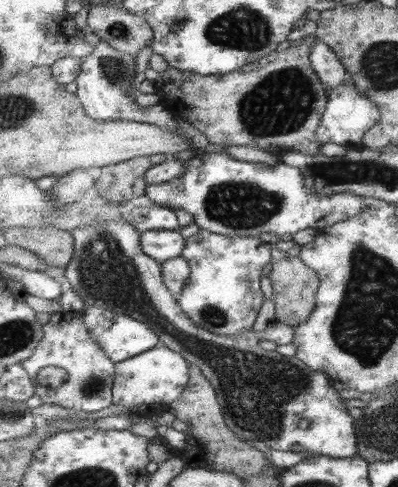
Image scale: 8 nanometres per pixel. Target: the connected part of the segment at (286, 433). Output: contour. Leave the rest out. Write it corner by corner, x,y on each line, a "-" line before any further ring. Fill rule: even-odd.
118,218
118,220
96,220
94,224
78,228
77,231
73,231
73,237
76,243
76,251
73,260
68,264
65,269
66,278
69,280
74,291
86,302
87,305
105,308
112,310
116,313
125,313
127,316
132,316
135,320
144,321
148,324
159,336
160,342
167,348
182,354
190,364
196,364
206,376
211,384
217,391
218,401
221,405
227,426
237,434
239,438
243,438
245,442
261,441
267,445
270,449
275,451
287,451
295,453
315,453
321,456
331,456
331,458
353,458
359,452
359,445
357,445
357,430
355,428
356,419
352,418
347,411
347,406
341,403
341,396
339,396
339,390
337,390
332,383
331,376
324,371
311,370
305,362
299,360
296,355
292,357
283,356
276,351
264,350
257,343
260,339
260,333
253,331
252,329
243,329
236,335
218,335
211,332
209,329
197,324
182,308
179,304
177,296
175,296
169,287
164,283
164,272
161,266
161,262
157,262
154,258
151,258
148,254
145,254
142,248
141,238
143,234
139,233
137,229
129,224
124,218
-
302,420
308,420
310,427
302,427

